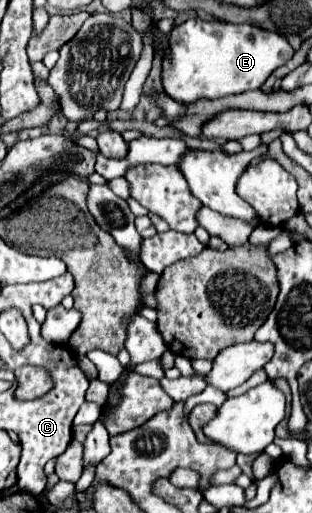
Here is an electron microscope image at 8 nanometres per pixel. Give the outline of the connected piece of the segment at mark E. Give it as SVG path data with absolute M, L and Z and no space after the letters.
M188 19L170 33L170 47L162 59L162 85L172 99L182 103L244 93L258 89L292 53L294 49L282 35L260 27Z

